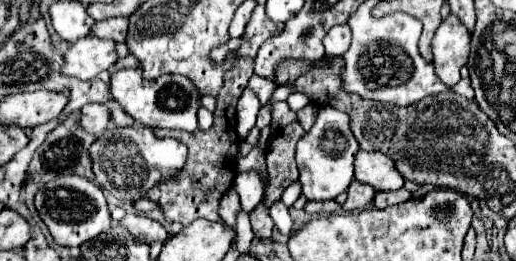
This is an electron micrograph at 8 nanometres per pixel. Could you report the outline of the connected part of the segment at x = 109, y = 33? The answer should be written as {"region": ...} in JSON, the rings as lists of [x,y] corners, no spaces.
{"region":[[[113,17],[113,19],[105,19],[99,21],[93,27],[93,35],[101,37],[101,39],[113,39],[117,43],[125,43],[127,39],[127,29],[129,29],[129,19],[121,19],[121,17]]]}

